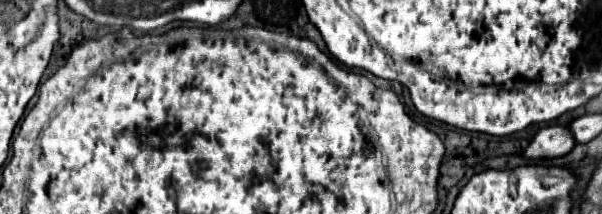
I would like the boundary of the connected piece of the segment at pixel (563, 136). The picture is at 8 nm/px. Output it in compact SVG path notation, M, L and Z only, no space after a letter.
M553 124L539 130L523 154L531 160L559 158L571 152L575 144L575 136L567 124Z

